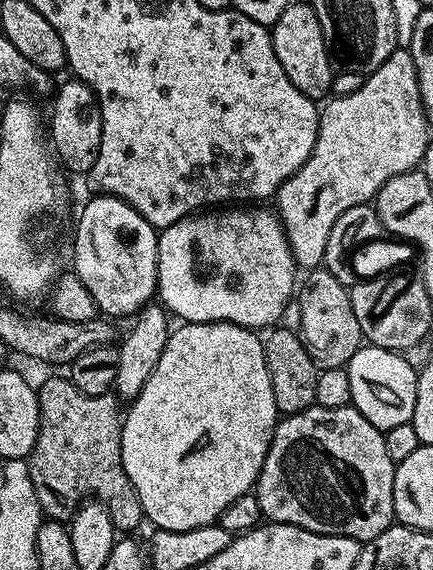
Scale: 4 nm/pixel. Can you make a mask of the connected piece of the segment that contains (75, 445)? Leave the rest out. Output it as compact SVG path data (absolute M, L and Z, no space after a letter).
M67 377L48 378L39 383L40 396L40 431L31 454L26 461L30 480L34 484L34 492L40 501L41 511L49 519L71 523L77 510L89 500L95 500L110 512L110 520L117 531L136 532L140 522L145 521L144 509L138 500L138 492L134 484L130 484L130 476L126 476L126 468L122 468L122 402L115 393L102 396L86 396Z

